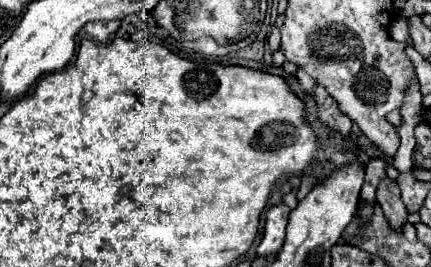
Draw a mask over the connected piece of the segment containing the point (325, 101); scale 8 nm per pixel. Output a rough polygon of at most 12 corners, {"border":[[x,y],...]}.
{"border":[[321,84],[313,86],[319,118],[349,134],[353,122]]}

